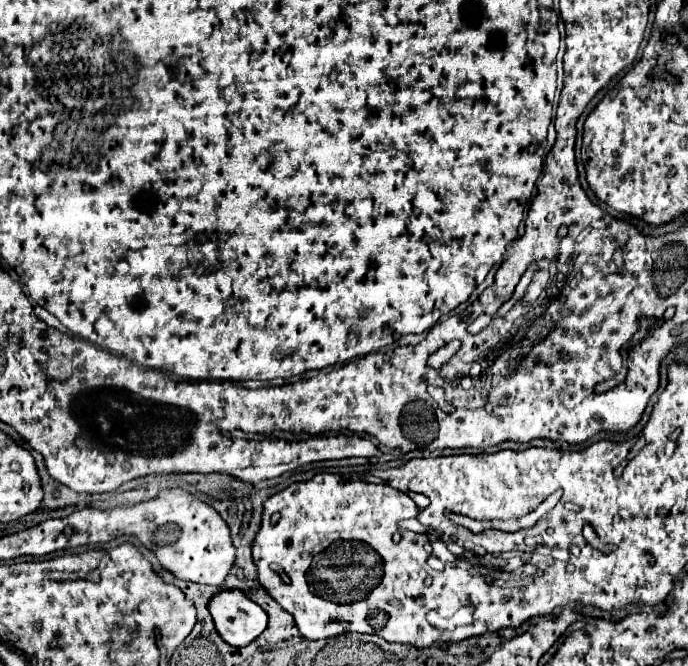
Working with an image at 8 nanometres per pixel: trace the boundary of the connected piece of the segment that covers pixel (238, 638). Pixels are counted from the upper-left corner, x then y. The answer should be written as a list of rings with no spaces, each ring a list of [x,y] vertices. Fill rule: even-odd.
[[[226,589],[210,599],[208,611],[218,635],[234,647],[246,647],[268,625],[266,611],[250,601],[240,589]]]

